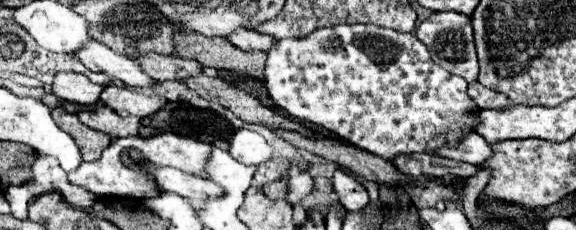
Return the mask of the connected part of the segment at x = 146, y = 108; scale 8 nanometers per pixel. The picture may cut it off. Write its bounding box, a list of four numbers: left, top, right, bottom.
[100,87,166,119]

